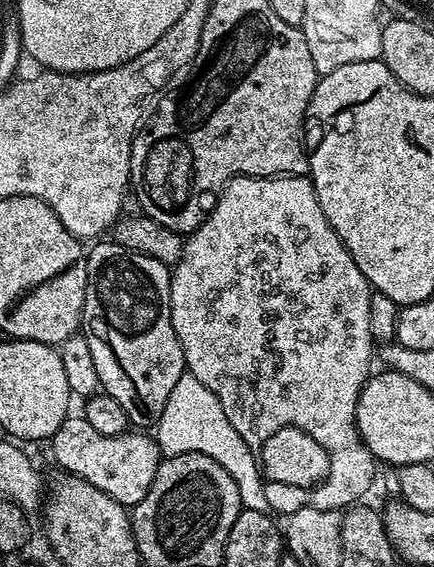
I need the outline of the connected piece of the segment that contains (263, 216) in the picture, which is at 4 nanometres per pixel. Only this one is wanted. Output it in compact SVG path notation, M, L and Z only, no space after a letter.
M308 175L303 176L236 176L234 180L225 183L225 189L218 196L215 206L211 210L211 214L207 219L197 227L194 232L188 233L185 240L185 249L181 255L178 264L172 265L171 275L169 277L169 305L171 306L171 322L175 334L181 343L181 349L185 355L185 366L188 375L199 378L199 382L203 382L203 386L207 386L207 390L211 390L215 394L215 398L221 400L223 406L223 414L227 414L227 422L231 422L231 426L235 426L235 430L239 430L239 434L243 438L243 442L247 442L247 446L251 450L253 457L257 459L257 468L261 471L261 481L265 484L265 493L267 494L267 502L270 509L274 513L282 512L288 514L299 510L300 508L328 508L330 510L344 510L360 501L361 496L373 484L373 467L375 461L373 456L367 450L365 443L361 441L361 435L357 429L357 403L359 402L359 394L363 390L365 381L371 375L373 360L375 364L375 341L371 334L371 298L374 289L369 286L369 279L363 274L363 270L359 270L359 266L355 266L355 258L351 258L351 254L347 250L347 246L339 238L339 234L335 234L335 230L331 226L331 222L327 222L327 214L323 214L323 206L319 206L319 198L315 194L315 186L312 179Z

